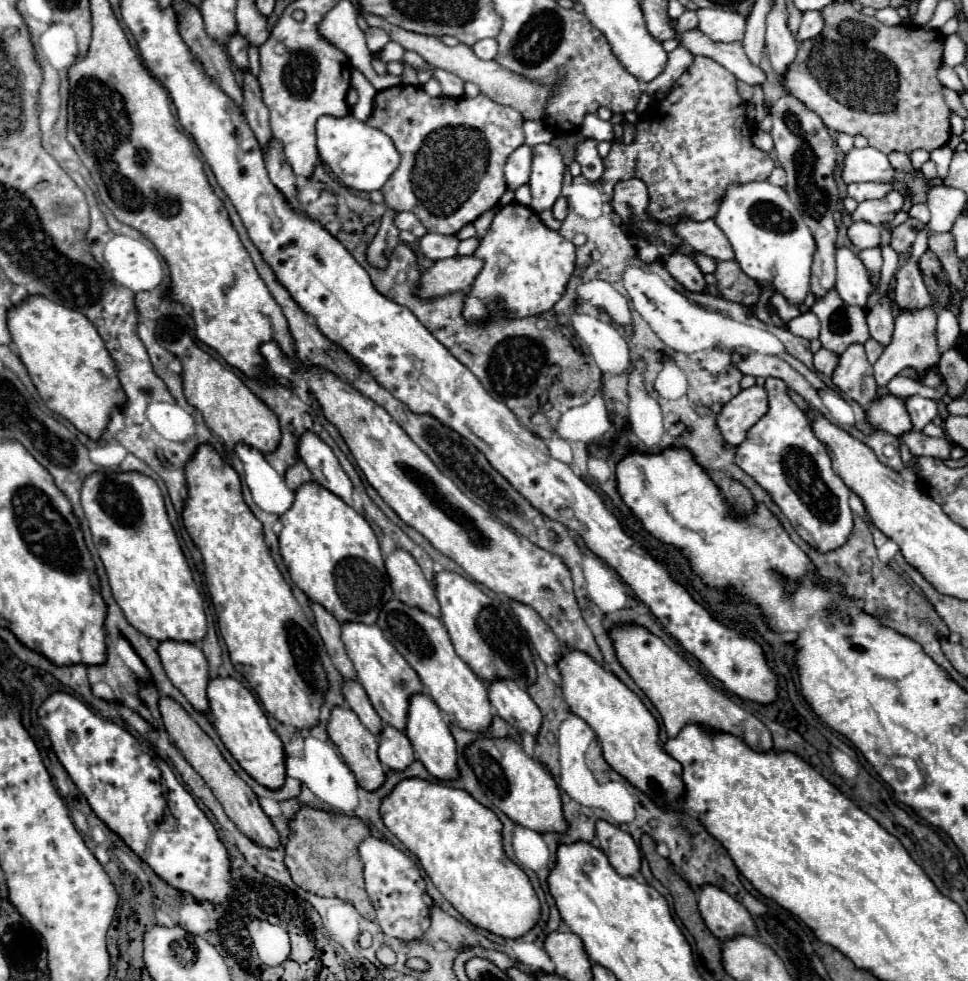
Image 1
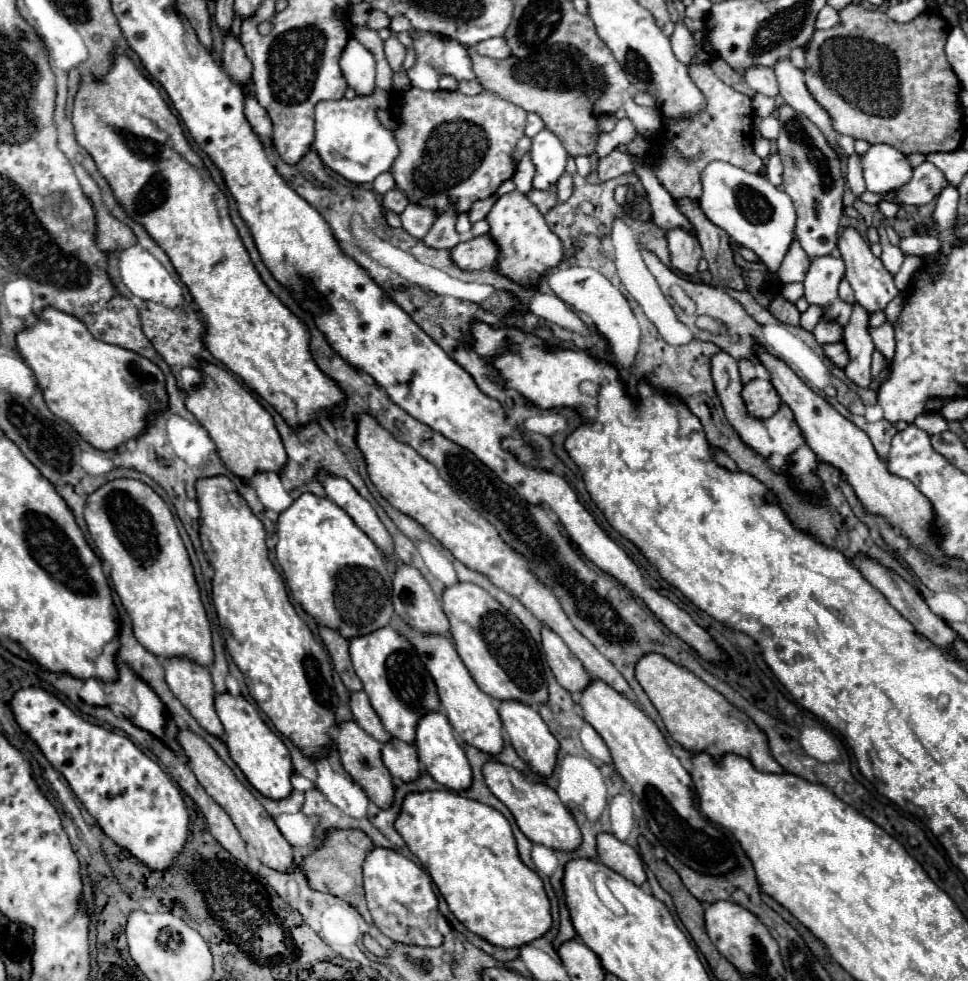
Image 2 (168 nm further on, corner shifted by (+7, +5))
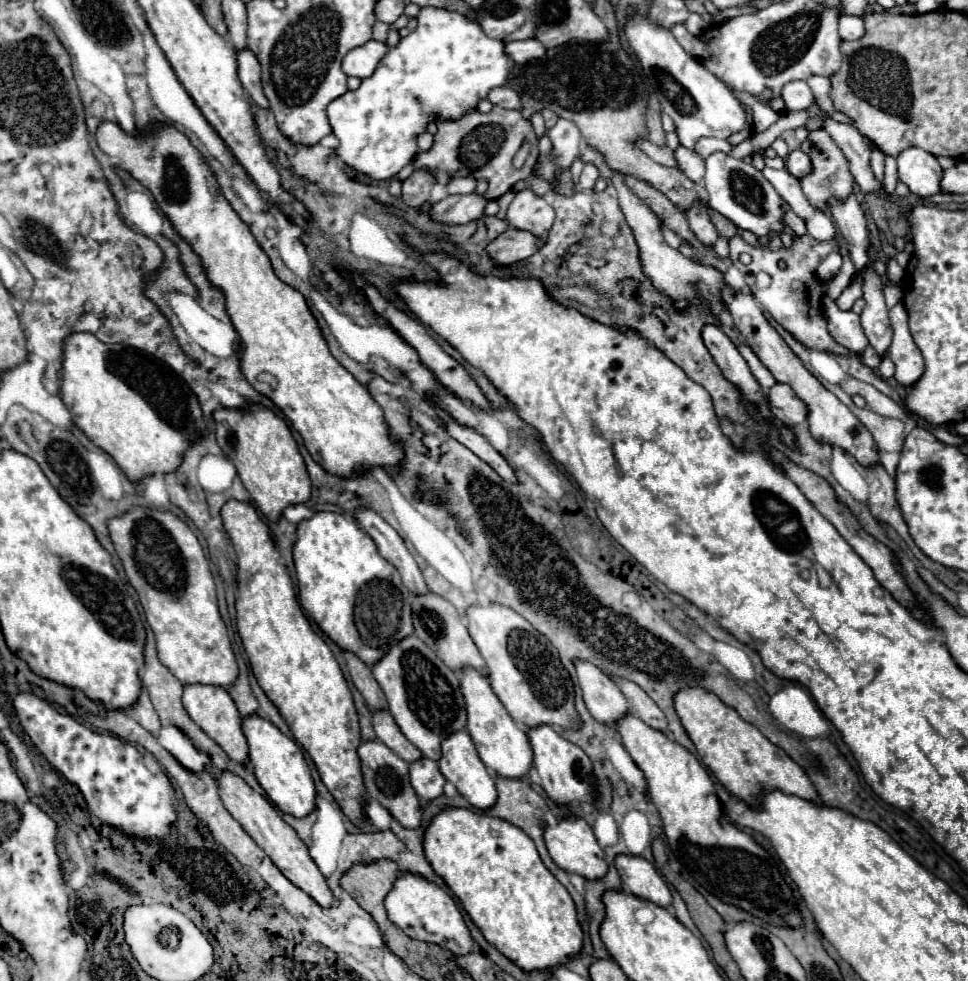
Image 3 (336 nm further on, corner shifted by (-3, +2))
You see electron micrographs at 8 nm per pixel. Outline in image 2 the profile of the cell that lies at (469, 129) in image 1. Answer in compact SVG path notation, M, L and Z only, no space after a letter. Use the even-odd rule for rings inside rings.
M411 88L401 96L393 94L393 110L401 116L401 124L395 130L395 140L401 152L391 172L395 176L397 188L403 188L403 192L407 192L409 202L443 212L449 206L449 196L455 196L457 212L467 212L473 202L489 198L505 180L513 176L517 162L511 158L511 154L517 148L519 138L523 138L525 134L527 112L523 108L487 90L479 96L465 96L461 92L425 92L419 88Z

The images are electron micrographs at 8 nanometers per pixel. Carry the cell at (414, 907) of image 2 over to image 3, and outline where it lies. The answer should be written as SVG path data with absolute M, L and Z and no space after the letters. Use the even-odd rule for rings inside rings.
M401 871L401 875L395 879L393 887L385 897L385 911L389 921L397 925L411 939L435 943L451 951L453 955L465 955L473 949L471 947L473 939L469 935L469 929L465 927L465 921L461 917L461 911L457 909L457 903L439 885L425 879L423 875Z

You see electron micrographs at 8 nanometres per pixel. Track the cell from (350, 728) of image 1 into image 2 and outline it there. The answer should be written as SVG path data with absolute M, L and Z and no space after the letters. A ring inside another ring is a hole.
M353 720L339 724L337 752L341 756L343 768L367 792L367 796L371 798L371 802L375 802L379 808L387 810L393 804L393 798L395 798L395 784L393 784L393 778L391 778L391 774L387 772L387 768L385 768L385 764L381 760L381 748L383 748L383 744L377 742L375 738L371 738Z

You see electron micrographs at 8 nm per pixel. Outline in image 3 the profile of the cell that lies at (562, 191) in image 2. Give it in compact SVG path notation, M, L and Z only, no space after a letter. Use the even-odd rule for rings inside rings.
M585 165L583 173L581 173L581 179L579 179L579 187L581 189L593 189L597 177L599 177L599 171L593 165Z

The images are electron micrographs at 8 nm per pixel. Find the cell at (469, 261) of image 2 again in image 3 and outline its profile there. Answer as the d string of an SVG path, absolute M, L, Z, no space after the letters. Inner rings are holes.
M509 227L497 239L487 245L487 257L497 265L511 265L527 259L539 249L539 239L535 239L529 231L519 231Z

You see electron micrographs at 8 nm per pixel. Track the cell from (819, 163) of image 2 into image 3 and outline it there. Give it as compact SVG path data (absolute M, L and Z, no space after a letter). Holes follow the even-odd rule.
M823 129L809 131L809 137L801 143L799 149L805 151L813 163L813 171L809 175L805 175L805 179L801 179L801 191L809 199L809 205L817 211L827 211L831 199L845 203L845 199L853 193L853 177L849 173L847 159L843 157L841 149L833 143L829 133Z

